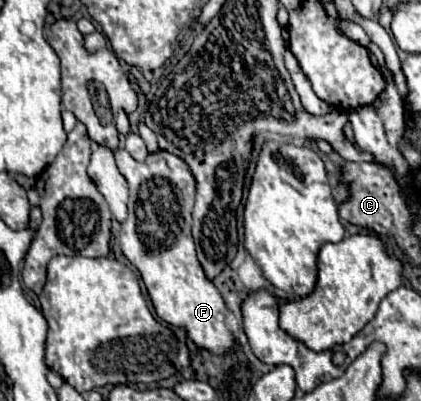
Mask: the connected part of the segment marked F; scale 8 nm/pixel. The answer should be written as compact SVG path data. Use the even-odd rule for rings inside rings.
M124 149L116 151L116 165L120 173L126 177L130 185L130 201L128 201L128 219L122 223L118 241L120 249L126 255L126 259L140 271L142 281L148 289L148 295L154 303L156 315L174 327L184 327L186 335L194 341L198 349L206 349L212 355L226 355L232 353L236 347L236 339L232 331L226 327L226 317L230 309L226 307L222 295L214 287L212 281L206 279L204 269L196 257L194 241L190 235L192 227L192 207L194 207L194 193L196 193L196 181L188 169L188 165L168 153L168 151L156 151L146 157L146 161L136 161L132 155Z

